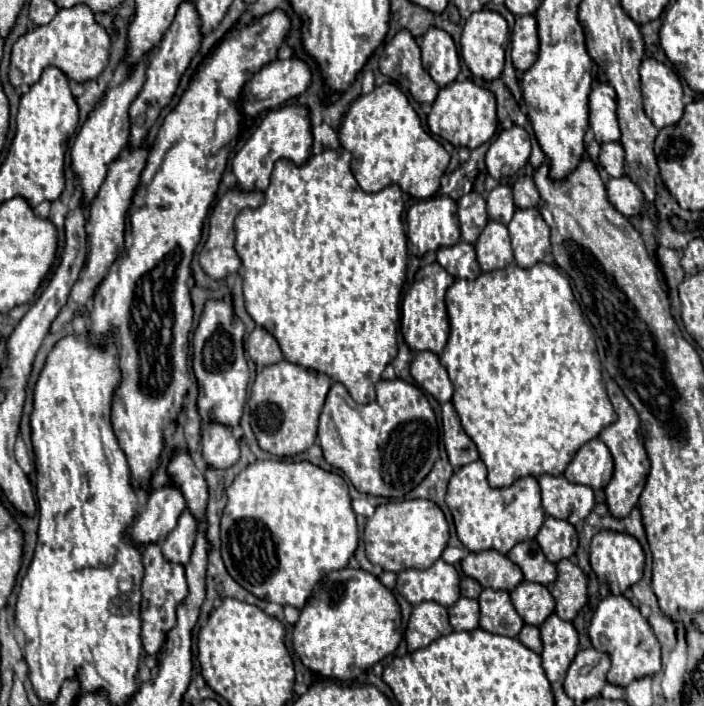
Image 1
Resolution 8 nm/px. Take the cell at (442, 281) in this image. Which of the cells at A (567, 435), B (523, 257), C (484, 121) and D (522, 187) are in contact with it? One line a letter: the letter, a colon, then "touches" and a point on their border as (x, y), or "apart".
A: touches (447, 316)
B: apart
C: apart
D: apart

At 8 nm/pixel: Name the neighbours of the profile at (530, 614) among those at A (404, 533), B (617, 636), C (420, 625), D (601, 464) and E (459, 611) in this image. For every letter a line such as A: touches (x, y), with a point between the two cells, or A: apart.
A: apart
B: apart
C: apart
D: apart
E: apart

